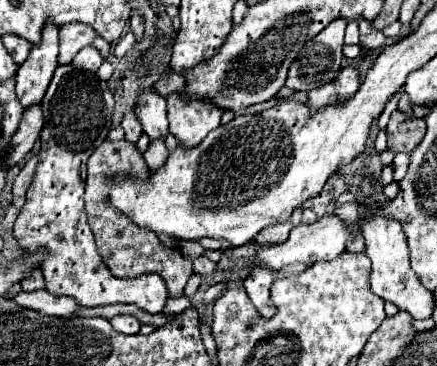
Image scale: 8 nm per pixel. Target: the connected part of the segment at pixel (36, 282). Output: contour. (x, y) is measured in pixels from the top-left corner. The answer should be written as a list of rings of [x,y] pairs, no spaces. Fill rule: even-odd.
[[[33,269],[27,277],[21,279],[21,289],[25,291],[39,291],[39,289],[45,289],[45,281],[41,277],[41,271],[39,269]]]

